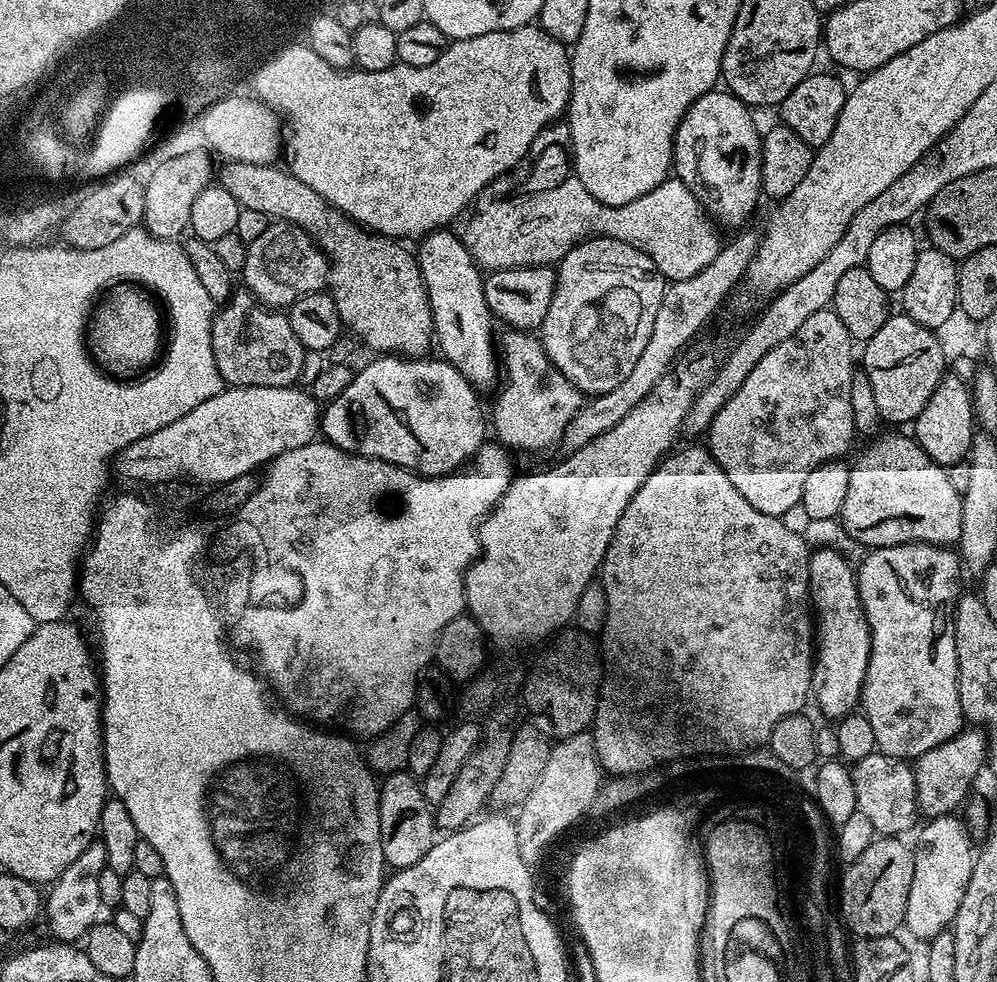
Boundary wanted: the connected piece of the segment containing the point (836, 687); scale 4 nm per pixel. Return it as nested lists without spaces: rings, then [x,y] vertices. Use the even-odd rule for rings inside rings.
[[[820,548],[811,553],[808,558],[808,590],[810,604],[814,609],[814,667],[812,670],[812,692],[814,700],[820,703],[820,708],[832,719],[839,721],[857,711],[864,695],[864,679],[870,662],[872,635],[864,607],[860,601],[860,591],[856,585],[857,569],[848,565],[848,560],[840,552],[832,548]]]

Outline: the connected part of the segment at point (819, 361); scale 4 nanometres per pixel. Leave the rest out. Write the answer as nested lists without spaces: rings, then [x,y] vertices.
[[[831,307],[818,310],[818,314],[810,314],[810,318],[806,318],[806,322],[802,322],[802,326],[794,334],[790,334],[790,338],[786,338],[786,342],[778,342],[778,346],[774,346],[774,350],[770,350],[760,359],[750,370],[750,374],[742,382],[742,386],[738,386],[738,390],[724,403],[722,410],[718,410],[714,422],[706,433],[706,447],[718,462],[718,466],[722,466],[726,478],[730,478],[730,482],[734,482],[734,490],[738,490],[738,494],[742,494],[742,498],[746,498],[746,502],[757,506],[772,506],[768,504],[799,505],[802,498],[802,485],[806,483],[806,477],[810,475],[810,470],[814,470],[819,464],[825,464],[828,460],[837,460],[843,457],[842,454],[851,446],[852,439],[857,439],[858,433],[854,424],[853,407],[850,406],[850,386],[854,373],[852,347],[854,347],[852,335],[846,330],[846,326],[842,326],[842,318],[838,318],[838,314],[833,312]]]

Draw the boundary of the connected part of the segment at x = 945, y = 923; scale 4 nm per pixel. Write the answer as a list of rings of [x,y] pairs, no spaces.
[[[959,815],[934,816],[914,840],[914,882],[910,882],[910,898],[906,898],[904,924],[921,942],[935,938],[953,923],[970,882],[974,859],[973,833]]]

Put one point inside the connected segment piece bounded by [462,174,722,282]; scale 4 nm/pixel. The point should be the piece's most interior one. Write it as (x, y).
(668, 224)

